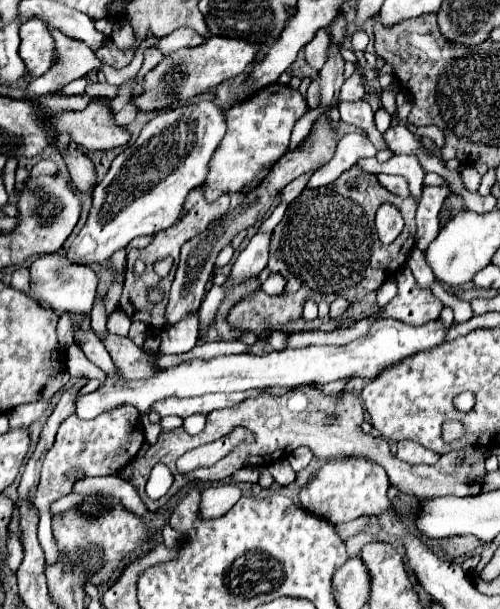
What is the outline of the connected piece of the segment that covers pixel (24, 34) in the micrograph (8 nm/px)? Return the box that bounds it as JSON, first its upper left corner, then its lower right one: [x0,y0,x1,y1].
[20,17,54,75]

